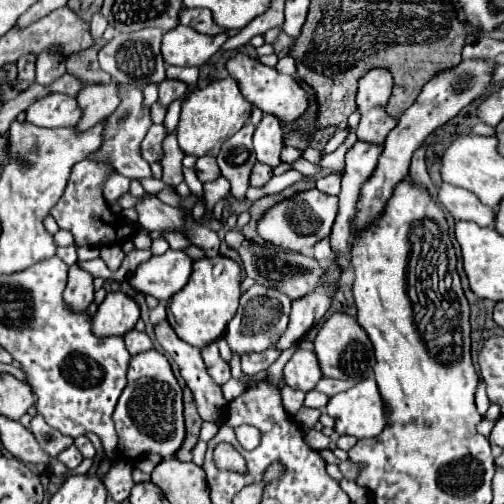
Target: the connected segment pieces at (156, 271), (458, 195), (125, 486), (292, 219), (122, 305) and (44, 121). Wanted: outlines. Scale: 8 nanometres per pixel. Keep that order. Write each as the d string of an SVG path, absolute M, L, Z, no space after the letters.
M169 249L163 255L151 257L141 263L129 279L133 291L143 295L153 295L159 301L167 301L177 293L191 275L191 259L183 251Z
M443 183L437 197L439 197L439 203L443 205L443 209L447 209L453 215L453 219L473 221L481 227L491 227L495 221L495 209L483 205L473 193L461 189L461 187Z
M123 459L117 461L115 467L109 469L109 473L103 479L103 485L107 489L107 493L113 497L113 501L121 503L129 497L131 489L133 489L133 481L131 481L131 465Z
M311 189L295 195L293 199L285 199L277 203L273 209L269 209L265 217L259 221L257 231L259 231L259 237L263 237L265 241L271 241L273 245L279 245L289 251L299 251L299 249L313 247L319 239L329 235L333 227L333 217L337 217L337 197Z
M107 293L105 301L99 305L91 319L93 333L97 337L125 335L139 321L139 305L125 293Z
M51 93L37 99L27 111L27 121L37 127L75 127L81 119L81 107L77 99L63 93Z

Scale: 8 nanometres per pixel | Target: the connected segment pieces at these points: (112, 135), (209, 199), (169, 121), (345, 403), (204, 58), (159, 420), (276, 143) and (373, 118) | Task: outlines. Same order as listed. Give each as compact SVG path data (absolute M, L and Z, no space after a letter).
M119 87L119 95L121 95L121 105L117 107L117 111L109 117L109 123L105 127L105 143L97 153L91 153L89 159L97 159L97 161L107 161L117 169L117 173L125 175L125 177L151 177L151 169L149 163L139 155L139 141L145 137L147 129L153 125L149 119L149 111L141 107L143 103L143 93L139 89L121 89Z
M219 177L215 183L211 181L203 184L203 195L208 212L212 212L213 205L215 205L225 193L229 193L229 181L225 181L225 177Z
M177 99L175 103L171 103L171 107L167 109L167 117L165 117L165 129L167 129L167 135L173 133L177 129L177 121L179 121L179 105L181 105L181 99Z
M365 379L365 381L357 383L355 387L351 387L349 391L333 395L329 399L325 411L335 421L335 431L339 435L353 435L357 439L377 437L385 429L385 425L387 425L385 403L383 403L383 397L379 393L379 387L377 387L375 379Z
M177 25L175 29L163 35L161 53L167 65L177 67L201 67L213 57L221 45L225 43L227 35L201 35L189 27Z
M155 349L135 355L127 371L127 381L129 383L123 389L113 413L119 437L117 451L127 461L135 461L147 453L157 453L161 459L173 459L185 441L185 419L181 387L167 357Z
M265 113L259 121L255 135L253 135L253 149L257 155L257 161L267 163L269 167L279 165L279 153L283 149L283 129L279 119Z
M371 69L359 79L357 105L361 111L361 123L357 127L359 141L369 145L383 145L387 133L397 125L397 119L383 111L391 95L393 79L387 69Z

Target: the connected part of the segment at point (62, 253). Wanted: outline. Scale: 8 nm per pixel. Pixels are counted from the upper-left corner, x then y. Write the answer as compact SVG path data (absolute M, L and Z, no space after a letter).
M71 245L67 247L57 247L57 253L56 255L65 263L69 266L72 264L76 263L78 258L77 258L77 251L76 251L76 246Z

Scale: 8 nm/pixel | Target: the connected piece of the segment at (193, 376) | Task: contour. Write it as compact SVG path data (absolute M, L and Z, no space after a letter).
M163 321L161 325L155 327L157 333L157 341L161 343L161 347L175 359L175 363L179 365L181 377L187 381L187 387L193 391L193 399L197 403L199 415L203 421L213 421L221 415L223 407L227 405L221 387L209 377L203 359L201 359L201 351L193 345L183 343L175 331L169 327L167 321Z

